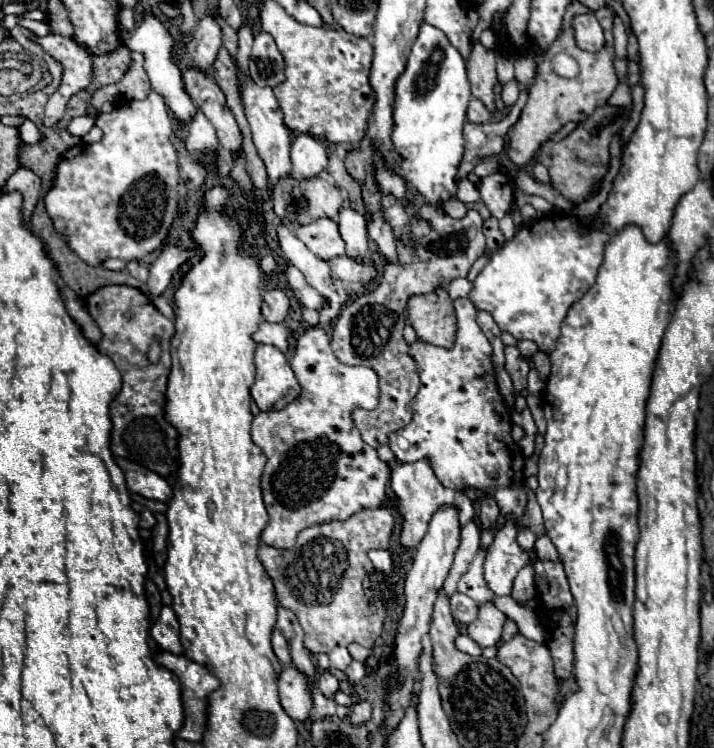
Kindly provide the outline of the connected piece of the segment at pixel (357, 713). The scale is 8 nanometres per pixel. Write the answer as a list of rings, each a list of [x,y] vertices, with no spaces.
[[[369,702],[353,704],[353,706],[351,706],[351,714],[349,714],[349,722],[361,726],[361,724],[365,724],[367,720],[371,720],[371,706],[369,706]]]

